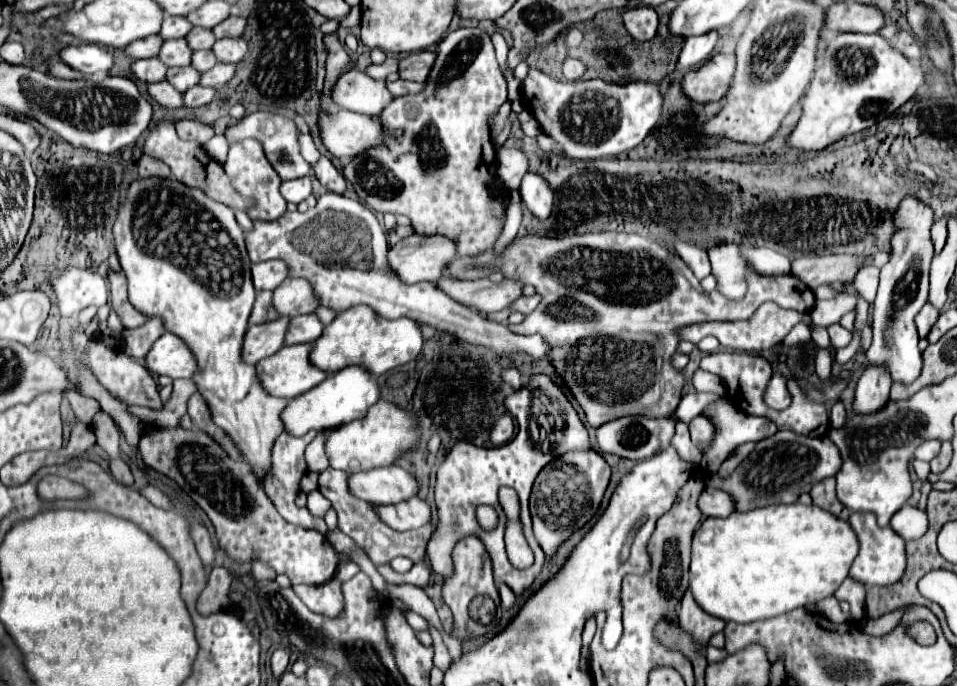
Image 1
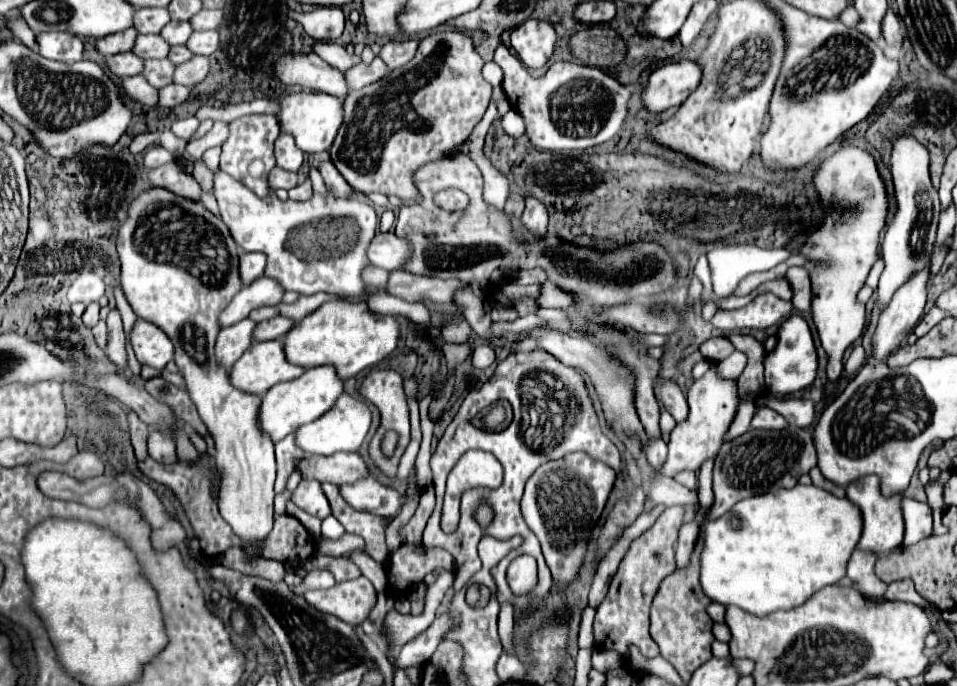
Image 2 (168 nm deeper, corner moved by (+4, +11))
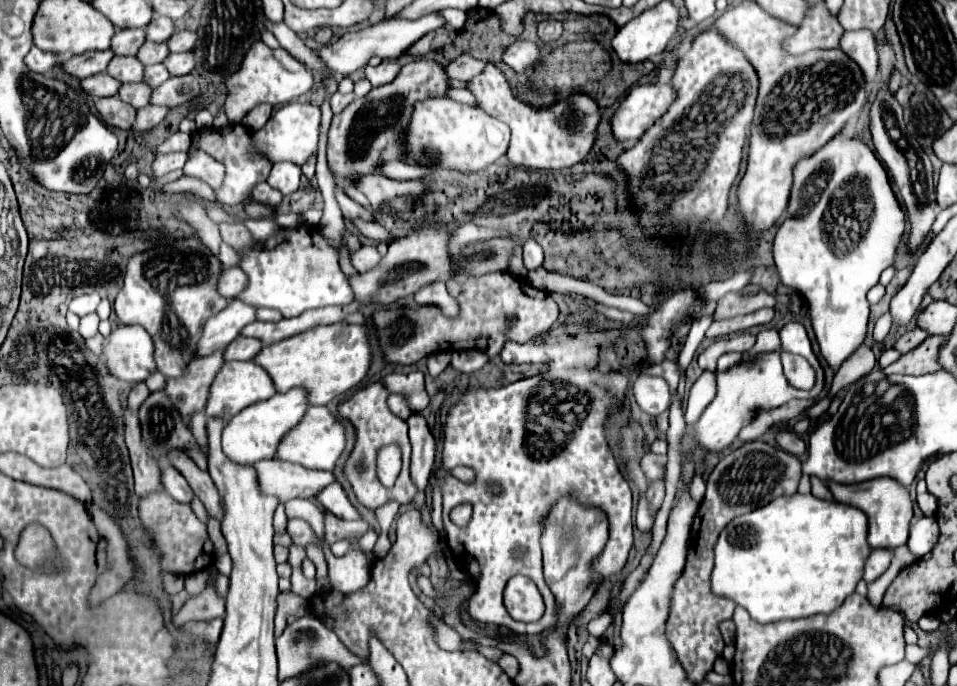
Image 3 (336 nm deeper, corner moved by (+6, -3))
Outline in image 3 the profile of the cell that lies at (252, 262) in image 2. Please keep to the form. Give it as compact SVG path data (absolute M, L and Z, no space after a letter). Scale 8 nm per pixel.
M226 268L218 282L218 292L228 300L234 300L242 290L246 290L246 274L240 268Z

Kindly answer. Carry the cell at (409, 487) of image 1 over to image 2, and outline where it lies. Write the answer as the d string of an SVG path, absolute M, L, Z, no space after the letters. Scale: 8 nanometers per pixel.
M336 452L332 456L304 456L294 462L294 470L298 470L304 480L332 482L336 486L368 476L368 466L364 460L350 452Z

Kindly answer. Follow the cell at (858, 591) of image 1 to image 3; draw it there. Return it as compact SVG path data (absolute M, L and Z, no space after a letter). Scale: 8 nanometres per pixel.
M872 550L870 552L870 556L868 556L868 560L866 560L866 566L864 566L864 580L870 584L870 582L874 582L878 576L882 576L886 570L888 570L888 566L890 566L890 560L892 560L892 552L888 550Z

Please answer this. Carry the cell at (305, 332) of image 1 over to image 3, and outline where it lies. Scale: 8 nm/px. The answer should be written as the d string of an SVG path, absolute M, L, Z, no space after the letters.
M238 336L232 344L226 348L226 360L254 360L254 356L262 350L262 340L258 338L246 338Z

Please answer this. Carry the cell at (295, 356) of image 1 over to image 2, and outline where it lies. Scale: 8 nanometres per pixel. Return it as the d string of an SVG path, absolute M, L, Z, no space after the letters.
M260 342L252 344L230 368L228 378L232 386L236 386L242 392L258 394L262 396L266 390L270 390L274 384L292 380L300 376L304 368L294 366L286 360L282 342Z

